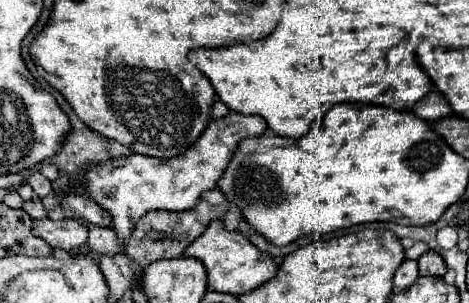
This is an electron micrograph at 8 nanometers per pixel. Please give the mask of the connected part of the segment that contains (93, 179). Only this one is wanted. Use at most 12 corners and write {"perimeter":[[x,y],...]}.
{"perimeter":[[261,116],[211,120],[175,158],[85,166],[85,194],[121,242],[151,210],[181,212],[215,188]]}

